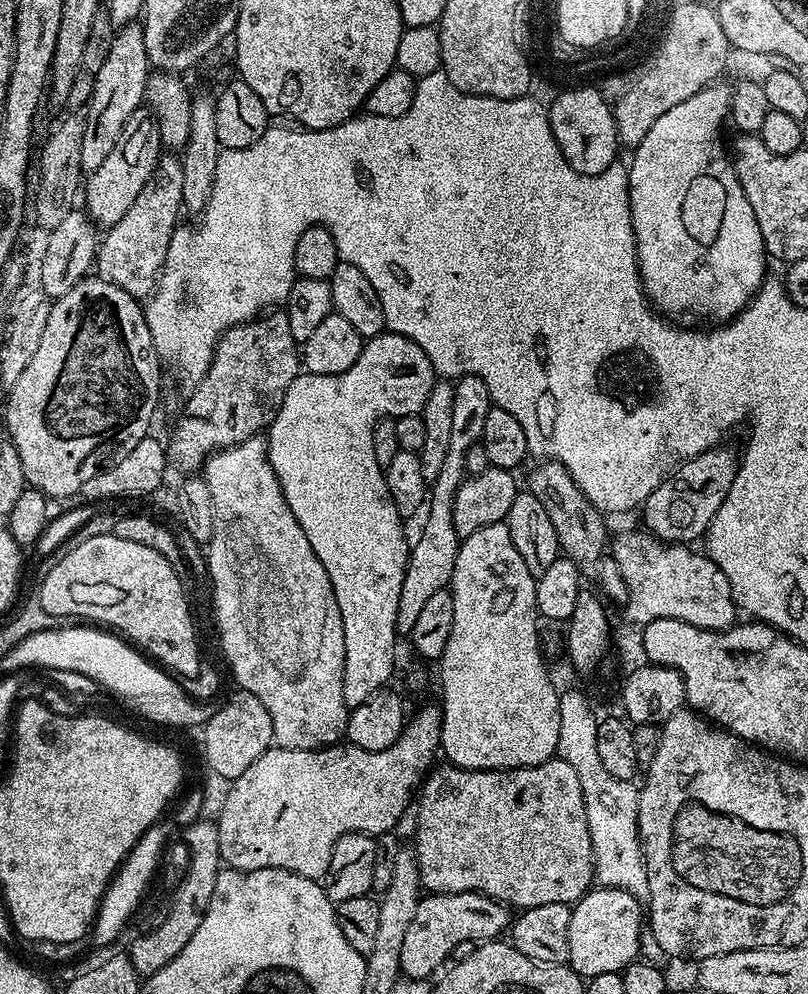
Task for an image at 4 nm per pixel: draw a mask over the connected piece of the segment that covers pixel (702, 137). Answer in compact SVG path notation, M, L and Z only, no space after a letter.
M716 82L711 86L703 87L690 98L678 102L678 106L666 110L666 114L662 114L662 118L658 118L658 122L654 122L654 126L650 126L650 130L646 130L642 142L631 153L633 154L632 164L627 165L630 217L636 216L636 232L640 232L640 260L644 260L644 276L648 276L648 280L688 280L688 276L692 276L693 266L698 266L698 262L702 258L706 238L710 237L712 232L717 231L720 216L730 211L735 205L732 204L735 200L743 201L744 191L736 177L733 157L730 155L729 149L728 152L724 149L724 140L720 137L720 127L723 126L724 120L726 124L730 116L730 88L720 83Z

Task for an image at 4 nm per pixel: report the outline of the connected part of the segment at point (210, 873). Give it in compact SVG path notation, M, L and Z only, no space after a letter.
M202 818L197 827L192 830L187 827L183 829L182 840L188 843L188 869L185 870L184 877L181 878L180 885L176 888L176 893L167 905L172 909L172 916L163 913L160 922L164 928L161 928L159 924L155 925L160 932L153 927L147 934L136 936L140 944L136 944L134 958L139 964L138 970L143 977L153 976L155 972L162 970L162 966L166 966L177 956L182 946L190 942L194 930L198 930L204 917L204 911L208 909L208 903L214 894L214 882L222 871L220 830L217 821L210 819L212 818Z

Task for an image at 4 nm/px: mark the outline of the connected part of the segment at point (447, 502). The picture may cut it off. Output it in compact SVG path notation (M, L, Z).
M462 376L455 381L454 427L450 434L450 450L446 450L446 458L442 461L442 470L438 470L438 478L430 484L430 499L426 504L428 517L424 520L424 529L413 544L411 541L410 551L406 556L402 594L398 594L397 633L411 633L414 622L418 622L418 614L426 606L426 601L433 594L445 591L452 583L454 562L458 558L462 539L456 533L454 524L454 500L466 479L466 469L470 463L468 451L475 444L477 447L482 430L486 426L486 414L493 406L482 378Z

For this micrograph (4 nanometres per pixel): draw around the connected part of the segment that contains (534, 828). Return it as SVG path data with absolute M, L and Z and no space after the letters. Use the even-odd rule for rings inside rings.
M553 758L533 768L515 769L509 773L508 781L497 769L459 769L453 773L453 789L449 792L449 784L441 784L440 796L426 818L426 836L418 835L414 843L421 885L429 893L479 892L498 902L510 902L522 910L552 902L572 906L587 894L594 884L596 859L592 856L582 782L578 782L578 774L570 762ZM522 801L524 814L522 818L514 818Z

